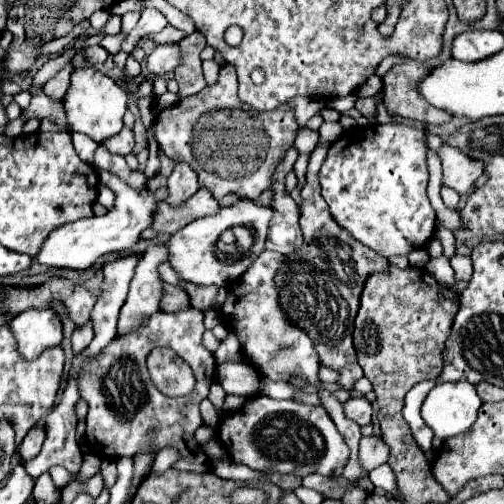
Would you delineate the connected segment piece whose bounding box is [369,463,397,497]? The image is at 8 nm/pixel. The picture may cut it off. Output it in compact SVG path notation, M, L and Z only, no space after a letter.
M383 463L377 469L373 469L369 473L369 477L371 477L375 487L379 487L379 489L383 489L383 491L387 491L387 493L391 493L395 497L395 493L397 493L395 491L395 475L393 475L393 469L387 463Z

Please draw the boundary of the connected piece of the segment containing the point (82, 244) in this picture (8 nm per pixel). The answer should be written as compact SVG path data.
M100 170L99 184L109 187L117 199L113 209L109 209L103 217L83 217L73 223L65 223L61 227L55 227L43 241L37 255L33 255L33 261L47 265L47 267L71 267L71 269L87 269L91 267L103 253L113 251L127 251L133 247L139 239L139 233L151 225L151 215L155 211L155 195L149 189L137 191L131 189L125 181L119 179L109 171Z

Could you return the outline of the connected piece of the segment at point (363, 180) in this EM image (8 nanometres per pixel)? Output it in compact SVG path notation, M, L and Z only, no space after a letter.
M403 123L353 127L331 143L319 181L333 219L383 257L407 255L433 237L435 211L427 199L425 129Z

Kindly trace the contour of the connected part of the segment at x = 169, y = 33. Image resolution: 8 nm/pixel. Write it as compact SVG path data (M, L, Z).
M168 24L160 33L152 34L140 39L136 44L136 48L141 48L148 39L154 41L157 45L164 45L178 43L185 37L185 33Z

